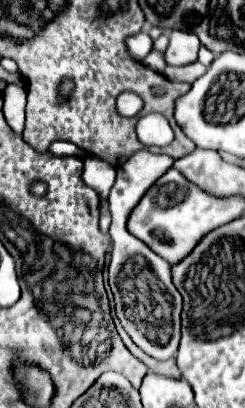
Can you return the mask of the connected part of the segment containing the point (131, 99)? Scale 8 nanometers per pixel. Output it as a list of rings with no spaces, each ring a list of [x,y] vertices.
[[[129,91],[121,93],[116,102],[118,113],[124,115],[124,117],[133,117],[137,115],[141,111],[143,105],[142,99]]]

